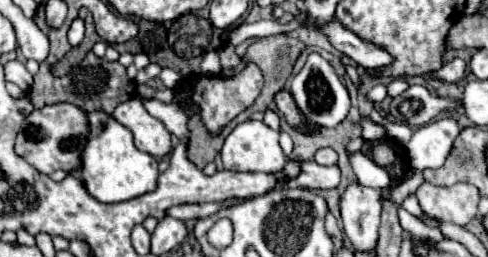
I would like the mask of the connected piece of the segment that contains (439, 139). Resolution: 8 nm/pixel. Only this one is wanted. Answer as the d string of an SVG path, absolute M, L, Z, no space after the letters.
M440 118L418 128L406 144L410 166L440 168L452 150L454 138L460 134L460 126L454 118Z

